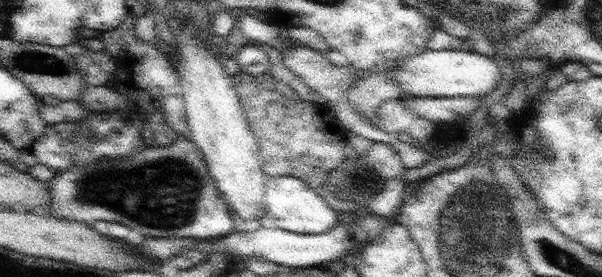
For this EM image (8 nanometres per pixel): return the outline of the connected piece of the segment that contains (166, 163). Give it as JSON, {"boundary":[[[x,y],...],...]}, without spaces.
{"boundary":[[[177,135],[166,147],[154,145],[121,159],[99,161],[92,165],[73,165],[60,175],[56,175],[49,182],[51,215],[84,221],[89,226],[100,220],[118,221],[130,228],[130,238],[134,240],[137,237],[170,237],[170,235],[196,240],[219,239],[232,233],[235,224],[230,214],[229,203],[220,197],[217,185],[214,185],[214,181],[206,173],[208,167],[197,144],[192,139],[188,141]]]}

